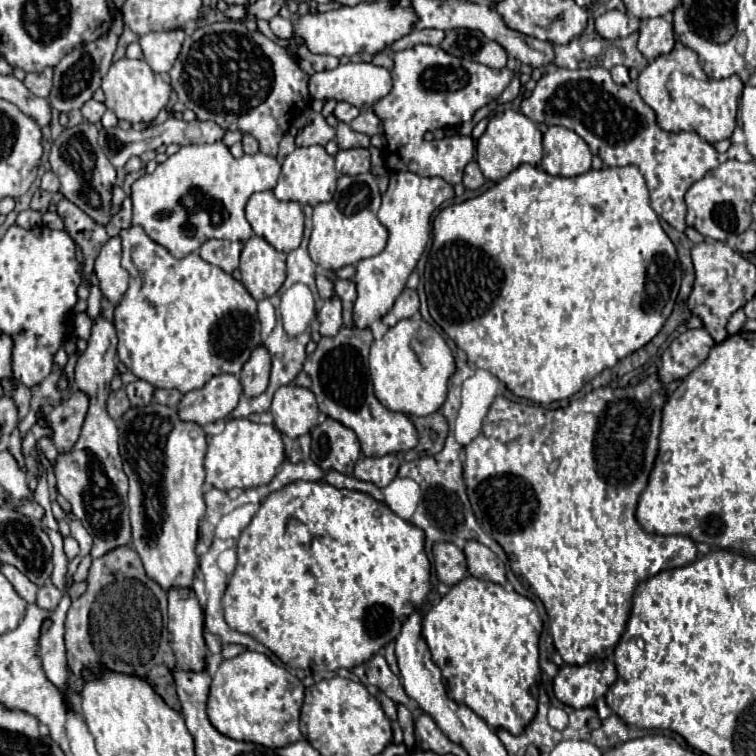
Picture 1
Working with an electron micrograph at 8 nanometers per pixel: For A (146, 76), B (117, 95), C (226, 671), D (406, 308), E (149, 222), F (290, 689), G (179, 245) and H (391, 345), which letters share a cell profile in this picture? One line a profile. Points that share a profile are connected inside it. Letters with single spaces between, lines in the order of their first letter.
A B
C F
D
E G
H

